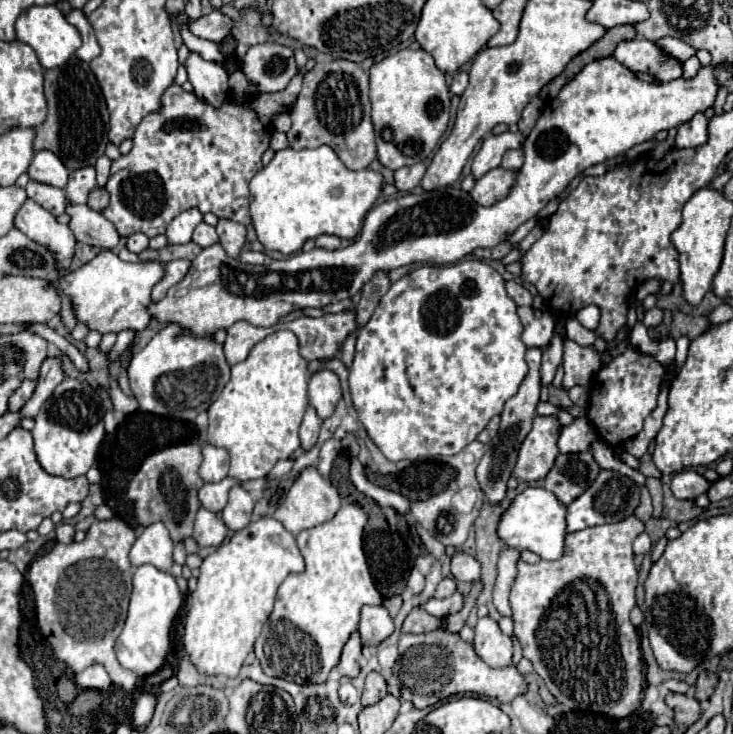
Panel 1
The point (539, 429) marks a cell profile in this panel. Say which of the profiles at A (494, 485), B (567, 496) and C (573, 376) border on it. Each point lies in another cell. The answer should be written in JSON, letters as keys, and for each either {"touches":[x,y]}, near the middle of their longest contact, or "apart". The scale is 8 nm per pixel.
{"A":{"touches":[522,442]},"B":{"touches":[550,468]},"C":"apart"}

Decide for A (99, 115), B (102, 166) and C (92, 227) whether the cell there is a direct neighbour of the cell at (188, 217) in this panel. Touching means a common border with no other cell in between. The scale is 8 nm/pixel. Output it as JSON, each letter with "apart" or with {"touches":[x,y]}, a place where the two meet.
{"A":"apart","B":"apart","C":"apart"}

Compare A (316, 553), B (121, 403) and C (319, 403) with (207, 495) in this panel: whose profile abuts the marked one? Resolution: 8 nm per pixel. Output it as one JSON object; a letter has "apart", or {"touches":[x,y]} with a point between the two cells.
{"A":"apart","B":"apart","C":"apart"}

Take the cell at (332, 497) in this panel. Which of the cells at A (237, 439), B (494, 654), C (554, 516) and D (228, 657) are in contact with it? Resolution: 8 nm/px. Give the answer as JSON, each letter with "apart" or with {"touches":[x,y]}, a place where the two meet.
{"A":"apart","B":"apart","C":"apart","D":{"touches":[283,525]}}

